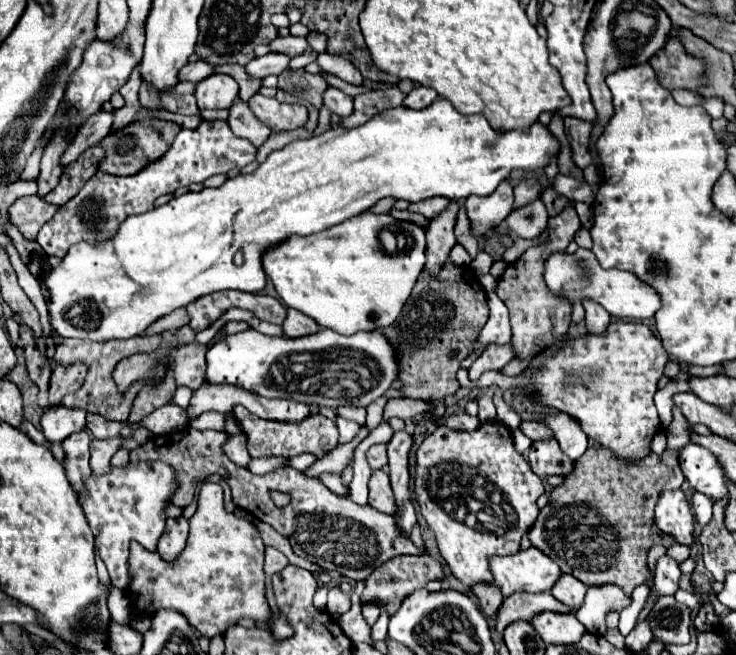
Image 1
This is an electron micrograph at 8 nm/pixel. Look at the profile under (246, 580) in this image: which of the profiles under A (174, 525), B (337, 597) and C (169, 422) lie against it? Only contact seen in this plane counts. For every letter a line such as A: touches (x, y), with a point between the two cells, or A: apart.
A: touches (182, 550)
B: apart
C: apart

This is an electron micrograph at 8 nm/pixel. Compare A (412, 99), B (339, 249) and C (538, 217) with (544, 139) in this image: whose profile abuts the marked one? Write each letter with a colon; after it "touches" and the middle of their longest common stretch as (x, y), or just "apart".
A: touches (421, 107)
B: touches (305, 235)
C: apart

